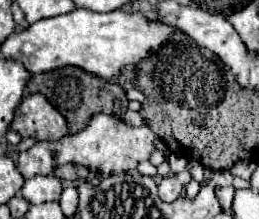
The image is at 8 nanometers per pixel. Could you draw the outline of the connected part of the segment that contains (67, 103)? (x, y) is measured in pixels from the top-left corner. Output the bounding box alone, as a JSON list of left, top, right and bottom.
[28,67,128,135]

